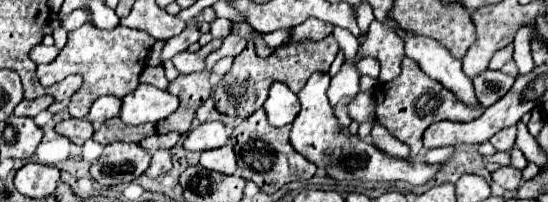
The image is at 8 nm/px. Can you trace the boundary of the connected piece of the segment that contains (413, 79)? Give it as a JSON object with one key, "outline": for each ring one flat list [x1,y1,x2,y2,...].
{"outline":[[409,57,403,59,401,75,397,79,389,81,389,83,379,83,373,89,373,95,377,99,375,119,379,123,383,123,393,137,397,137,399,141,403,141,403,143,407,143,411,147,409,161,413,161,421,153,421,149,423,149,423,133,431,123,443,121,443,119,449,119,449,121,473,121,483,113,483,109,473,109,473,107,467,107,461,101,457,101,457,97,451,91,447,91,441,83,427,77,421,71,421,67,417,63,413,63,413,59,409,59]]}

